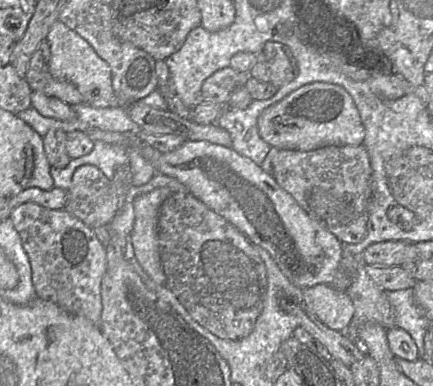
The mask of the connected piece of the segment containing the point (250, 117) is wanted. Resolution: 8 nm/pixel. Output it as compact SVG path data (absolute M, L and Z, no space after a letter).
M271 98L253 100L245 109L225 109L216 123L230 134L231 148L259 166L271 148L258 132L257 120L261 113L259 108L271 103Z

